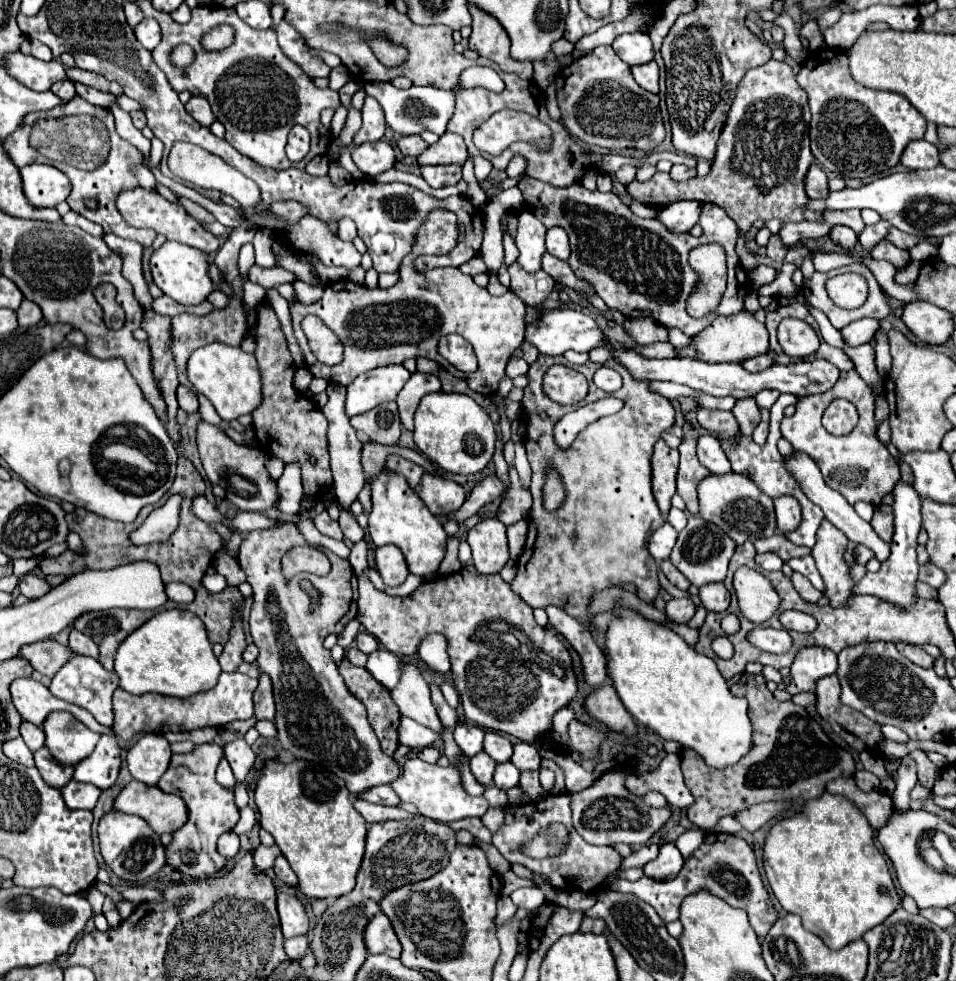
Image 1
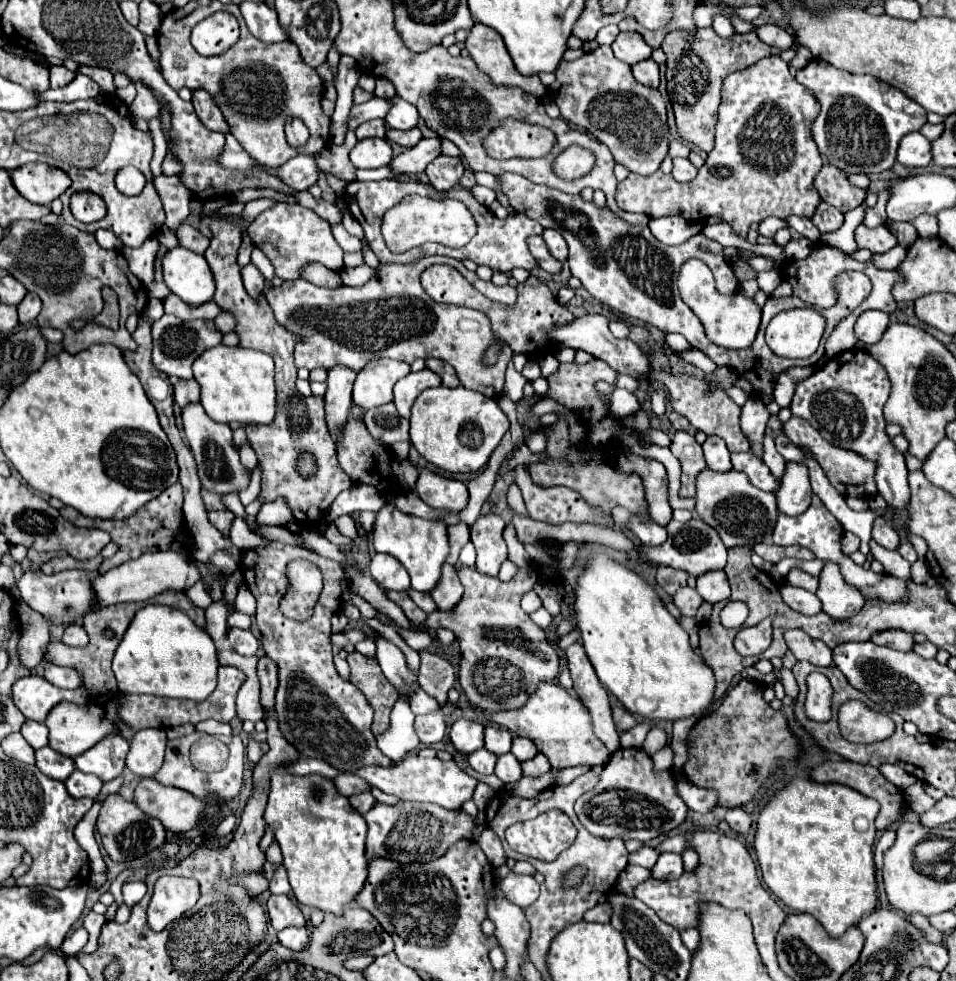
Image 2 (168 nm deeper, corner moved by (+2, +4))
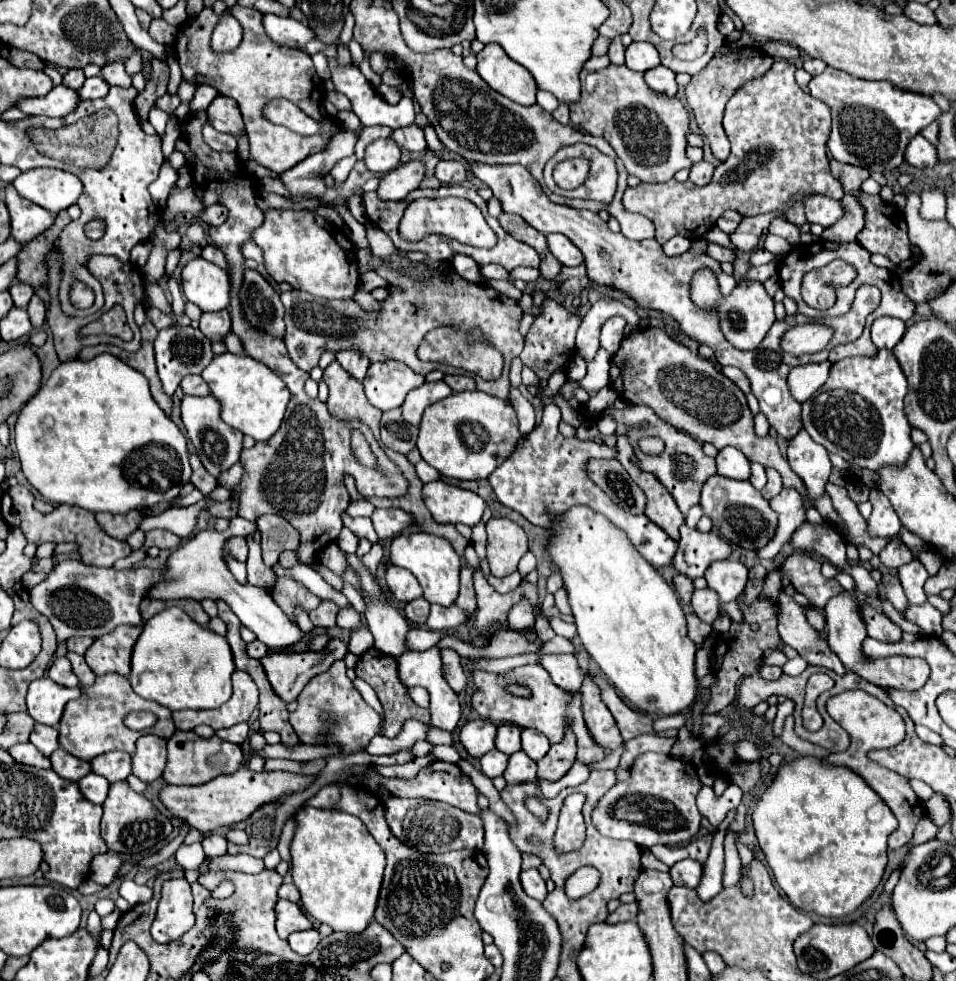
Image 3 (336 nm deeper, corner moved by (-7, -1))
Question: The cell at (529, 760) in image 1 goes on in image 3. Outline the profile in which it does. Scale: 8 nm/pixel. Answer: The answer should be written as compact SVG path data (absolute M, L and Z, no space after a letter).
M522 729L522 751L534 759L534 761L540 761L550 749L550 743L544 735L540 735L538 731L534 729Z

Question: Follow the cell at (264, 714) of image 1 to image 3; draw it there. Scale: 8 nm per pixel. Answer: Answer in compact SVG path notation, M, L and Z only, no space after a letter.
M332 639L330 645L322 651L306 651L306 653L268 653L266 657L260 659L260 663L266 669L268 681L274 687L278 697L284 697L286 703L294 701L304 685L328 671L328 667L344 659L348 651L348 645L340 639Z

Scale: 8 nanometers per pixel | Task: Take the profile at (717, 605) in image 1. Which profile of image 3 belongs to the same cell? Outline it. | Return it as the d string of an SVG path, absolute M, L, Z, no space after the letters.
M724 559L712 563L706 569L704 579L708 581L708 587L714 589L724 603L728 603L736 601L738 595L744 591L748 583L748 569L740 561Z

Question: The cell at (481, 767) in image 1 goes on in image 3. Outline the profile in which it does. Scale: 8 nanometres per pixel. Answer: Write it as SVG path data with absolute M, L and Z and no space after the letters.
M492 749L488 755L484 755L484 757L480 759L480 763L482 763L482 773L484 773L486 777L494 779L494 777L498 777L498 775L504 773L504 769L506 769L506 765L508 765L508 755L500 753L498 749Z

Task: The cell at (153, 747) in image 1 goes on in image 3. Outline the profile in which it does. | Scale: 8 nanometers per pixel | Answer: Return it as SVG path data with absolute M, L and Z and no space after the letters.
M142 735L136 741L136 753L132 755L132 773L144 781L152 783L162 775L166 767L166 739L156 735Z

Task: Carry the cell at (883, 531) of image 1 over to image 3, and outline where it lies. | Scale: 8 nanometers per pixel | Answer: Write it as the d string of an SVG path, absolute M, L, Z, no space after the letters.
M894 537L886 545L886 549L880 551L878 557L880 557L882 565L888 567L888 569L898 569L898 567L902 567L902 565L906 565L906 563L910 563L914 559L912 553L910 553L910 549L898 537Z

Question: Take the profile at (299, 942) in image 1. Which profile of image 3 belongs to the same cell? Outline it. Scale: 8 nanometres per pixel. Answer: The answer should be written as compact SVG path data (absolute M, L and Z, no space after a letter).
M308 929L308 931L296 931L288 937L288 943L292 947L292 951L296 951L298 955L308 955L316 949L320 941L320 935L316 929Z

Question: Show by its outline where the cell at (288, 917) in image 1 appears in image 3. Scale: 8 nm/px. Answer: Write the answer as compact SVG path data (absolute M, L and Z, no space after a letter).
M278 899L276 903L276 915L278 915L278 921L276 921L276 929L278 929L278 935L282 939L286 939L290 933L294 931L304 931L304 929L312 929L312 923L310 919L302 913L302 909L292 903L292 901L286 901L286 899Z

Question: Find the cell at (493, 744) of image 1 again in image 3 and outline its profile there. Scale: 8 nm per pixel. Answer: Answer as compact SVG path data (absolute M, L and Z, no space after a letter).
M498 725L498 735L496 735L496 749L512 755L520 749L520 727L516 725Z

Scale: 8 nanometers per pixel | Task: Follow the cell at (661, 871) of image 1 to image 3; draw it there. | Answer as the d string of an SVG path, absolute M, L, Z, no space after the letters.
M694 859L678 861L676 865L670 867L670 875L672 875L674 885L684 885L688 889L696 889L702 879L702 863L694 861Z

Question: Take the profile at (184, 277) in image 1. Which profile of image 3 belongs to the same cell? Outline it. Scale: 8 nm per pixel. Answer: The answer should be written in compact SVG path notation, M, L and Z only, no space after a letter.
M196 257L182 271L182 289L202 311L220 311L230 305L230 275L218 265Z

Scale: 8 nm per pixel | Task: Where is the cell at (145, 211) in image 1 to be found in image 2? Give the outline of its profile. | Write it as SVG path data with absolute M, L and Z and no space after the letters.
M189 222L179 224L177 230L175 230L175 236L177 236L177 240L179 240L179 244L181 244L183 248L189 248L189 250L193 250L193 252L197 252L197 254L203 254L205 248L209 246L209 238L203 236L203 234L201 234L195 226L191 226Z

